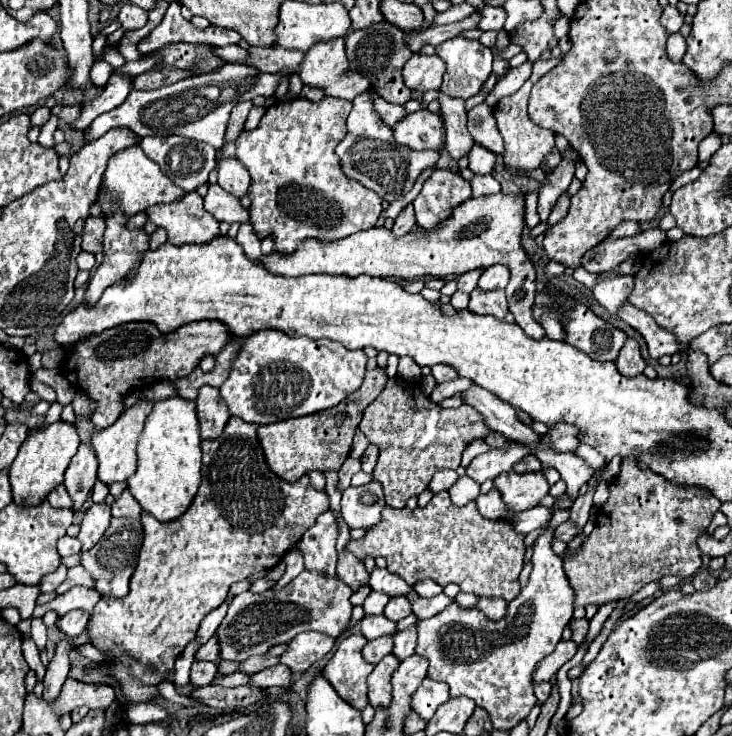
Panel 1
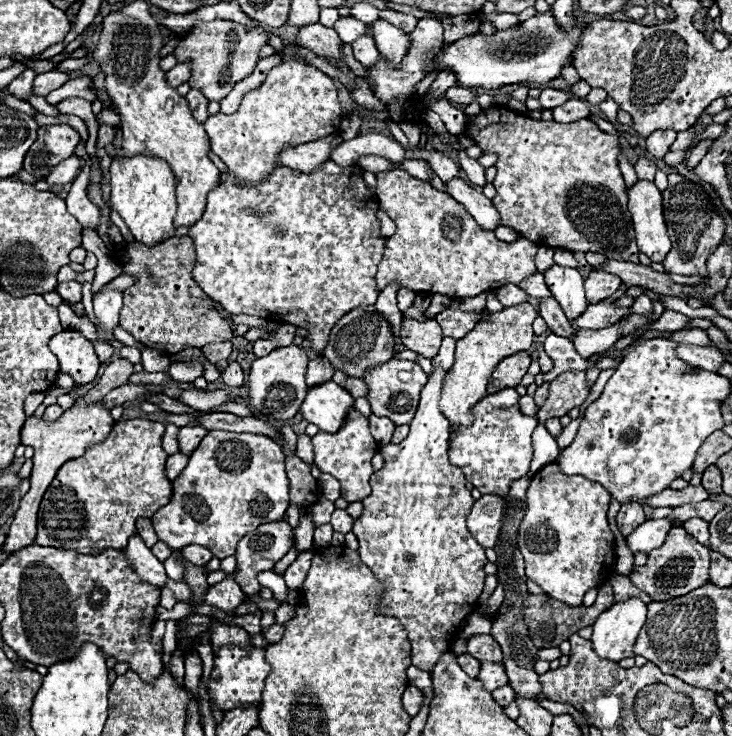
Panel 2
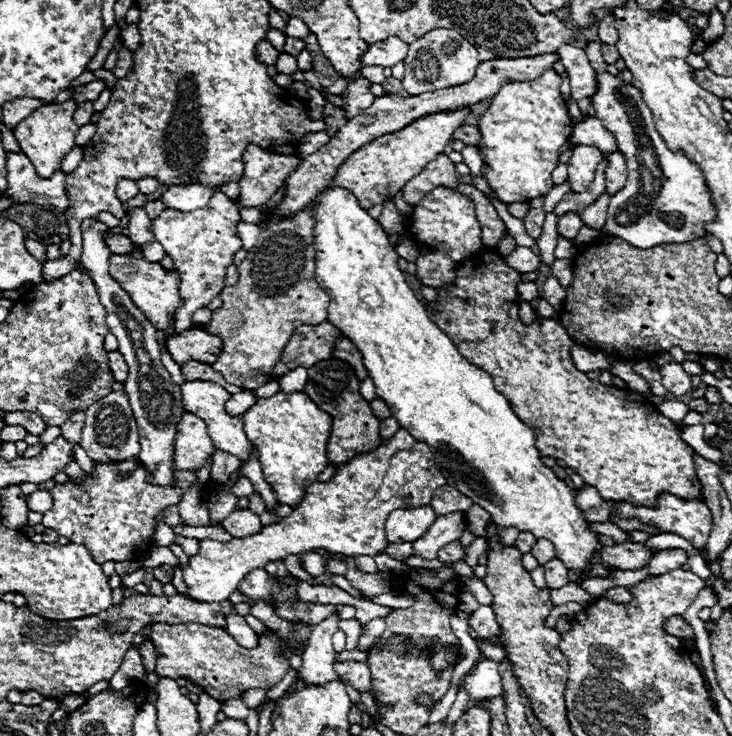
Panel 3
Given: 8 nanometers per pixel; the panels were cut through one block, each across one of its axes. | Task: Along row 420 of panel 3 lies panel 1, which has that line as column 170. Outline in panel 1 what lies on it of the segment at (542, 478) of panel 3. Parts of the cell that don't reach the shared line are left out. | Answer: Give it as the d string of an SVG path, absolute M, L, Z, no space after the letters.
M172 396L154 404L138 442L138 470L126 480L130 494L138 500L144 512L160 522L172 522L188 510L200 486L200 442L202 438L194 414L194 402Z

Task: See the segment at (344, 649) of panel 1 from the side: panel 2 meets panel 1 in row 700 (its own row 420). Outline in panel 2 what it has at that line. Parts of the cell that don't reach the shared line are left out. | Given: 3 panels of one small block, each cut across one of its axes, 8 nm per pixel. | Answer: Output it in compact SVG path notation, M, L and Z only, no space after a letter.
M352 410L344 422L344 426L336 432L336 434L328 434L328 432L318 432L312 438L314 444L314 464L322 470L332 474L340 484L342 484L342 498L346 502L360 502L362 498L366 498L370 494L370 476L374 474L374 468L370 464L372 456L380 450L378 442L372 438L370 428L368 428L368 420Z

